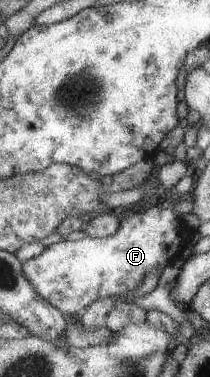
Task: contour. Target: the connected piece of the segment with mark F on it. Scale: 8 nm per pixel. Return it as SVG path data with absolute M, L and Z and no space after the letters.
M168 197L165 201L159 202L141 213L121 216L119 231L115 232L109 239L93 239L86 236L80 240L61 239L53 245L49 245L43 253L23 261L23 271L26 280L37 289L35 293L43 299L47 299L51 305L60 309L68 317L75 315L78 317L92 303L98 299L111 297L113 295L123 295L127 291L135 291L143 285L145 277L151 275L153 271L165 271L173 259L179 259L183 251L187 249L194 229L191 229L179 219L180 215L175 213L176 199Z

